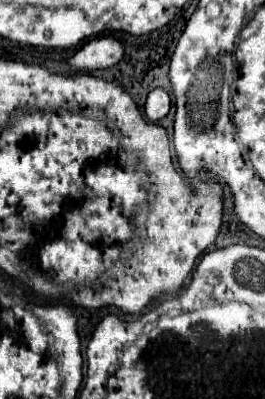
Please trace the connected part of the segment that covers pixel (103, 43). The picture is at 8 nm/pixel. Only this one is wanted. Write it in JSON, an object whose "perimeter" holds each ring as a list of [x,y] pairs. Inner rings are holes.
{"perimeter":[[[104,36],[104,38],[96,38],[96,40],[90,40],[88,44],[84,44],[68,60],[68,64],[74,72],[102,70],[102,68],[116,66],[122,58],[124,58],[124,46],[120,44],[120,40],[116,40],[112,36]]]}

